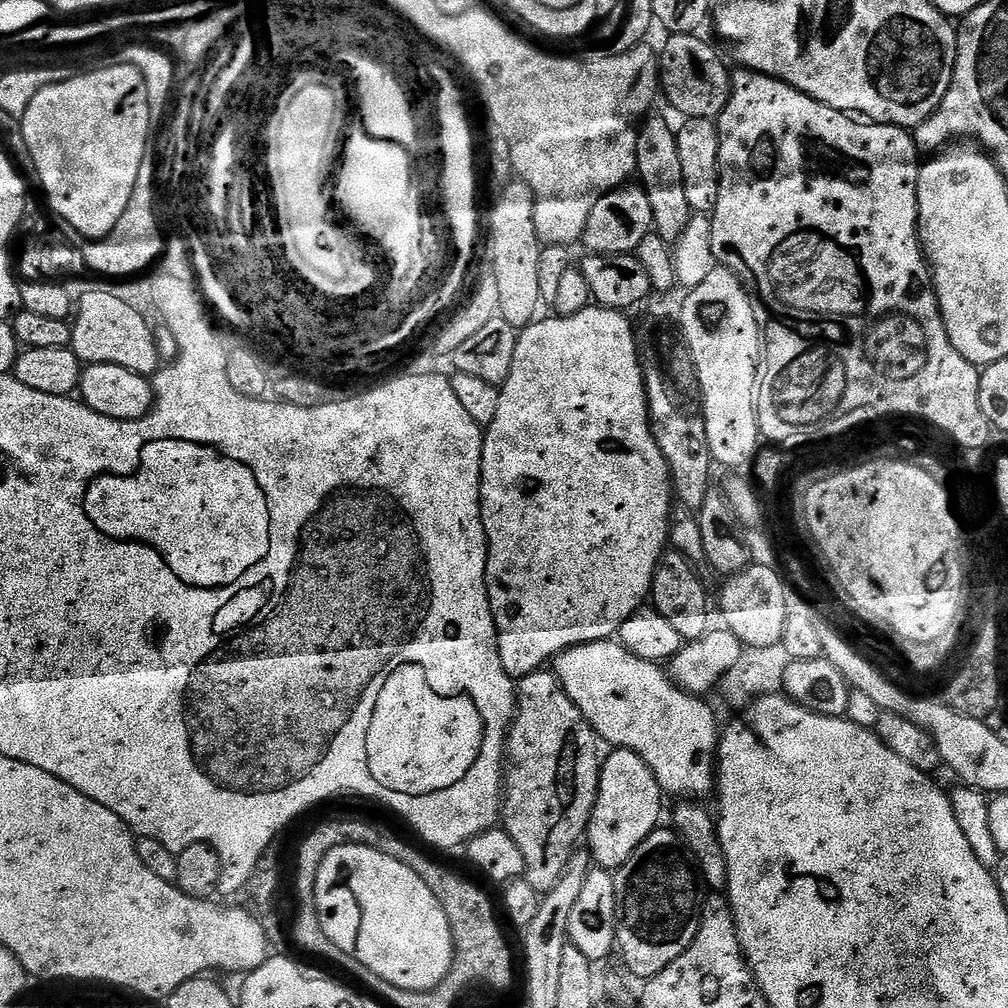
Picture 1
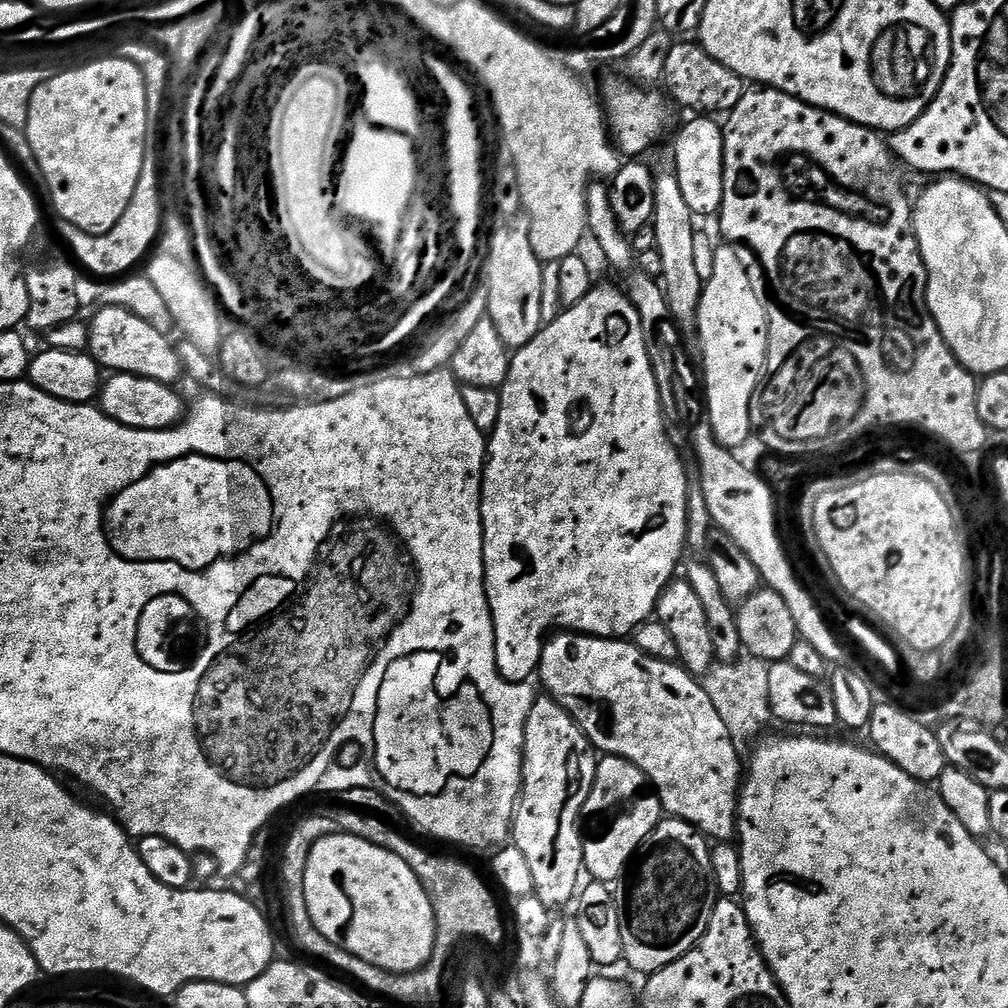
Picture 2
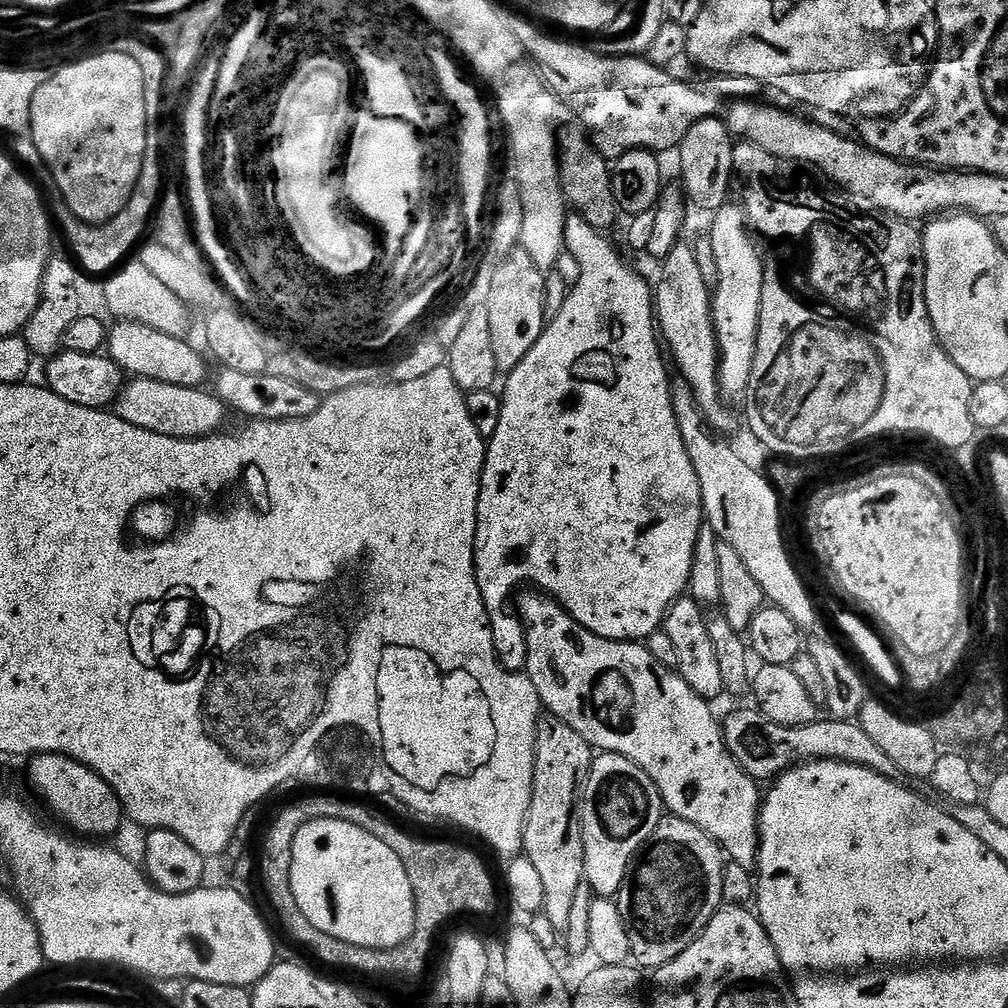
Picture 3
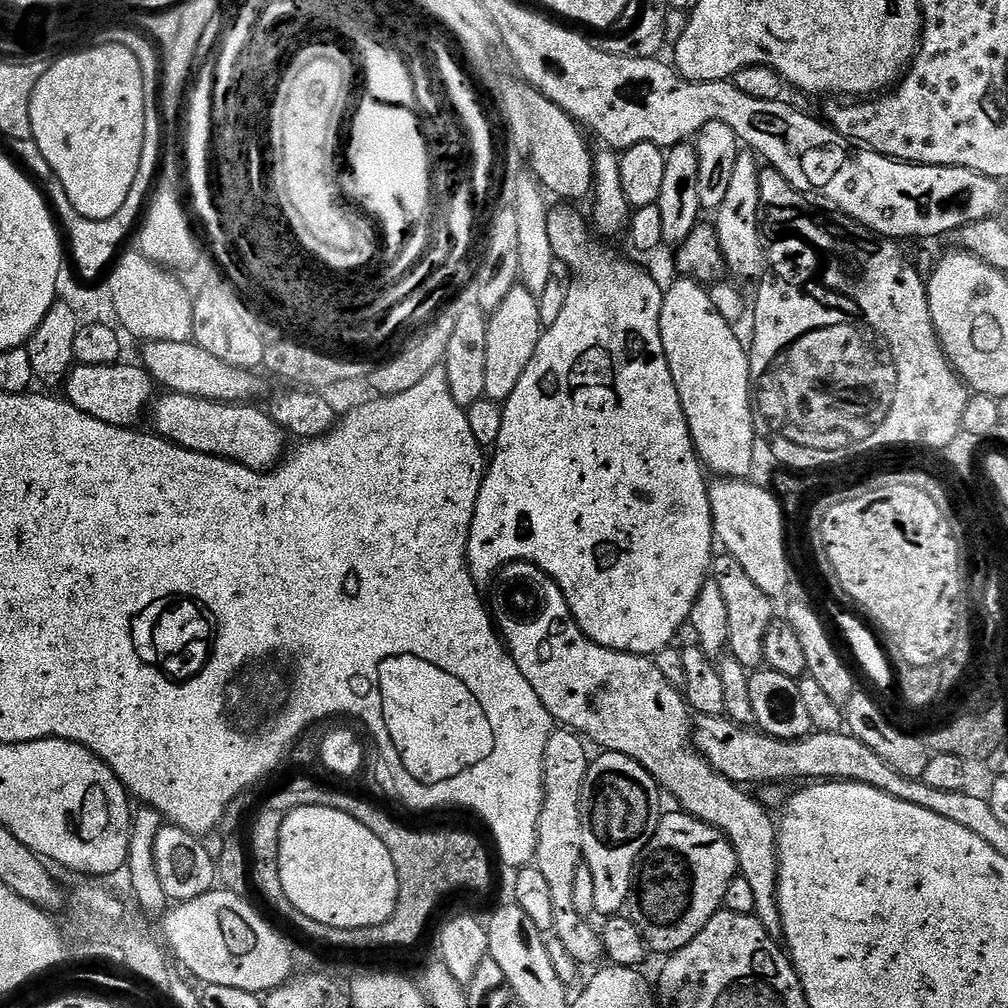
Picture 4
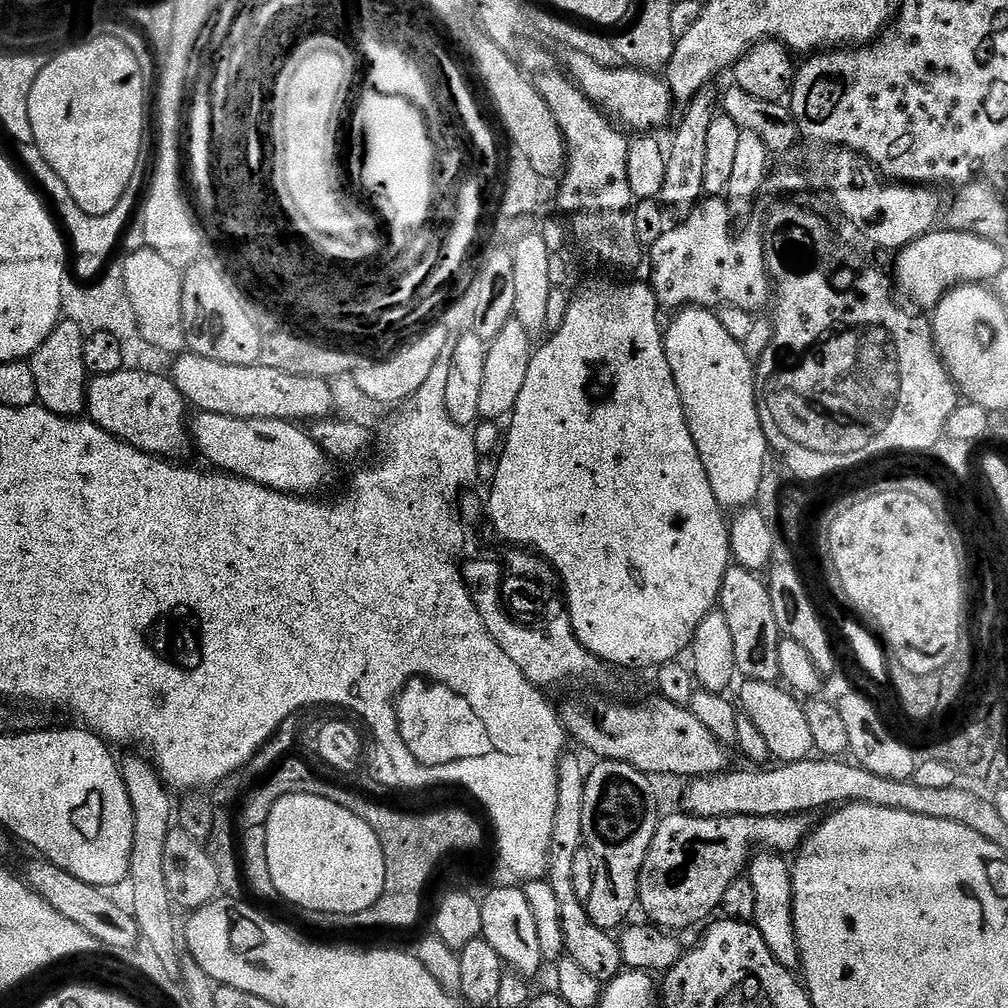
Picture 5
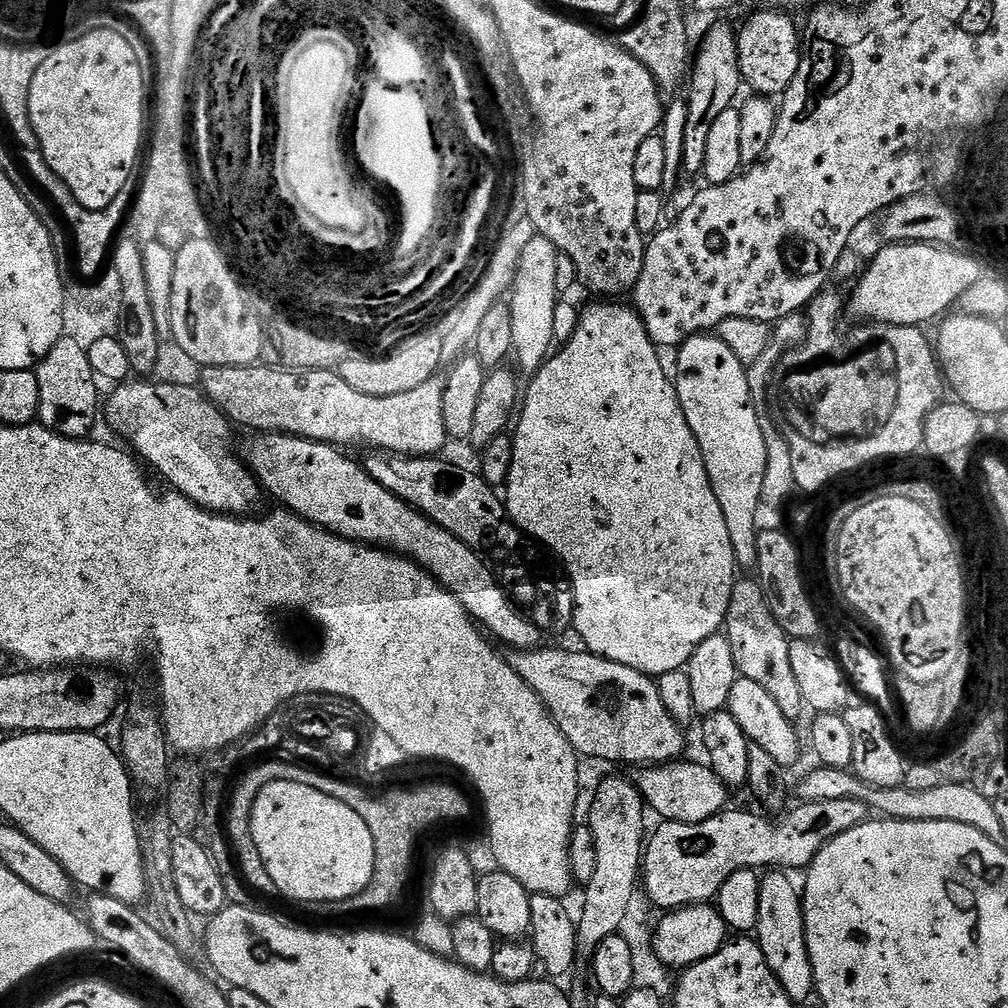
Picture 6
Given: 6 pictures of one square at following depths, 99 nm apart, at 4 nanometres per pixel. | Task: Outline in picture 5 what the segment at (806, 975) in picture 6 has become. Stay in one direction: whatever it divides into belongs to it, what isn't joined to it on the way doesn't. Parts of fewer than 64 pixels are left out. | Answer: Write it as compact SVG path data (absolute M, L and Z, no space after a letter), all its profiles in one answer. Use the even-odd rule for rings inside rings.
M760 850L749 859L746 878L754 886L754 923L757 930L766 938L770 954L782 962L782 966L793 970L800 968L800 947L794 930L792 913L792 864L781 853Z

